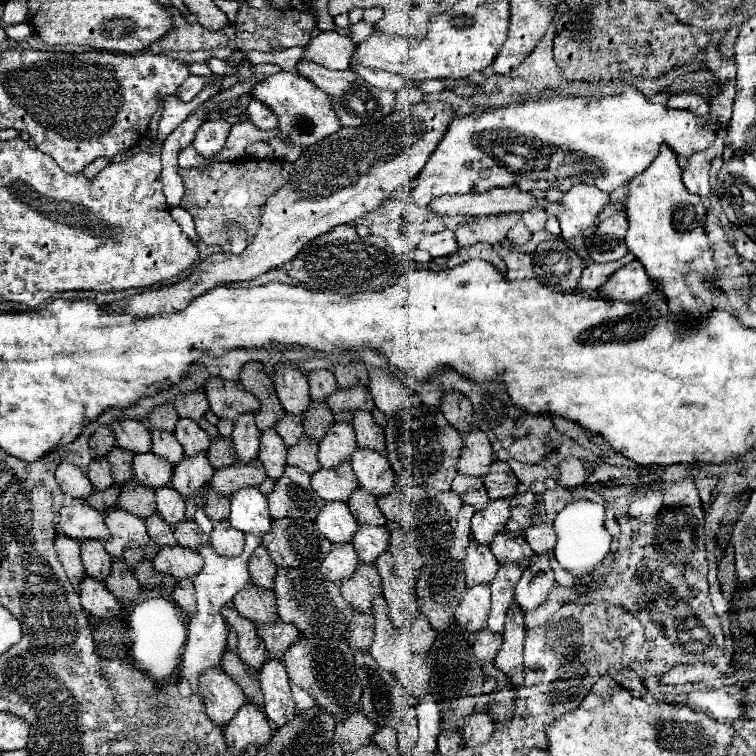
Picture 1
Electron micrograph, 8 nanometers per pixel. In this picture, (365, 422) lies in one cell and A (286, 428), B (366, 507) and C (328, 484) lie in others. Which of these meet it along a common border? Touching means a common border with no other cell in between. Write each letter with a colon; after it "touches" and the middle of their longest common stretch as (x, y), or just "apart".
A: apart
B: apart
C: apart

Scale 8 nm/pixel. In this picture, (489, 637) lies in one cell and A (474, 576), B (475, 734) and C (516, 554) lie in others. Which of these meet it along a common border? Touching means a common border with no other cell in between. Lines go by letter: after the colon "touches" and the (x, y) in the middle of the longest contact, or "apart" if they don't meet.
A: apart
B: apart
C: apart

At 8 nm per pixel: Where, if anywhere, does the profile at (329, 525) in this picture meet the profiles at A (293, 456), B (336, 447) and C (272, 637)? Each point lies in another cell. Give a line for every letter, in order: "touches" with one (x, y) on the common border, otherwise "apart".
A: apart
B: apart
C: apart

